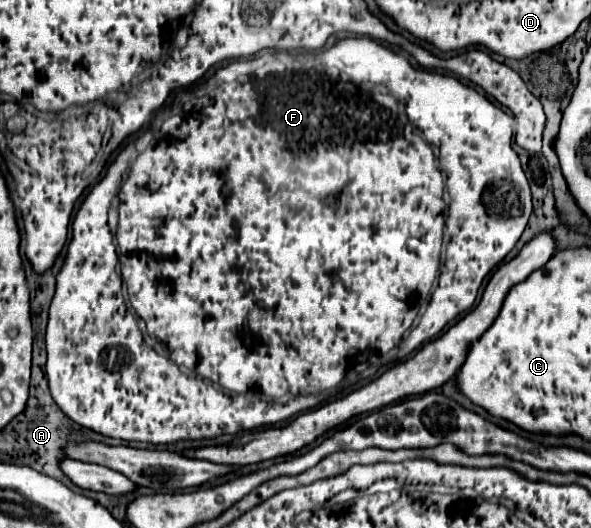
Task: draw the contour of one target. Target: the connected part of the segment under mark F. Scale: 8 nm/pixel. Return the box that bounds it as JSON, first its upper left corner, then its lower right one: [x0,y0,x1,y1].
[45,36,533,445]

